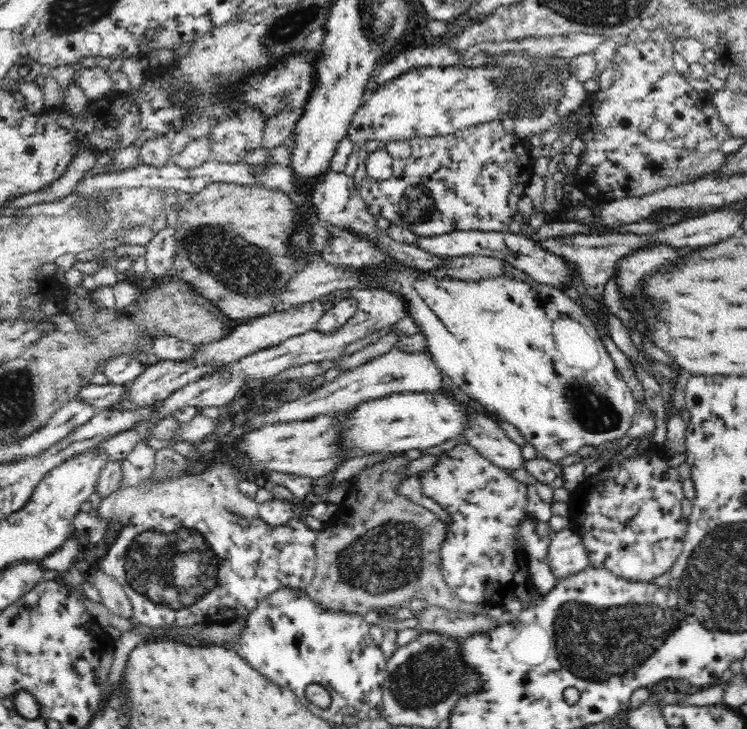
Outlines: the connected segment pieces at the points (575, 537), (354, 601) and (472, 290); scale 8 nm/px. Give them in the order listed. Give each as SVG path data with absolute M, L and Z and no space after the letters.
M570 529L551 534L548 560L558 579L568 578L590 566L589 554L582 537Z
M396 454L388 457L383 463L372 466L372 468L365 468L357 474L357 480L354 480L354 485L350 486L348 495L338 505L338 514L335 514L325 525L321 532L317 535L315 540L315 575L311 580L311 583L307 585L303 591L318 604L322 604L324 609L354 612L359 615L365 615L374 610L376 612L384 612L386 608L390 606L401 607L406 605L411 598L419 598L424 600L429 605L437 605L444 609L460 610L466 613L472 613L473 615L486 615L486 605L482 603L464 602L458 596L455 596L447 586L447 582L443 579L441 566L440 566L440 548L444 539L446 539L448 530L446 529L446 523L442 520L438 520L436 514L426 510L426 508L420 507L418 504L411 502L396 493L396 488L402 482L403 477L400 477L399 470L402 466L408 464L408 459L404 457L404 454Z
M400 268L398 272L390 270L390 274L380 282L374 289L382 288L390 293L405 298L410 311L410 317L416 321L421 328L421 339L440 370L447 377L449 384L457 390L458 394L472 402L477 408L495 418L507 420L522 432L526 441L530 442L536 449L537 456L558 463L561 458L569 454L575 454L582 446L593 446L597 448L605 442L612 442L626 436L626 432L633 426L633 418L637 411L637 400L633 392L628 388L620 372L614 367L614 362L602 343L603 337L599 334L594 320L589 314L584 313L581 306L572 301L564 291L552 286L528 283L515 280L509 273L498 277L489 277L474 282L463 282L462 280L437 280L432 276L421 276L417 272L411 272L407 268Z

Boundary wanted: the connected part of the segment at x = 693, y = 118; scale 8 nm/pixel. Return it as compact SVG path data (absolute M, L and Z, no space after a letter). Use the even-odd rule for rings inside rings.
M655 25L654 29L650 32L648 38L643 42L630 41L624 46L620 46L616 50L616 56L614 56L614 62L611 67L615 70L615 79L612 86L608 89L597 89L591 87L587 100L584 101L578 109L574 111L574 120L577 125L577 132L579 137L584 141L585 148L582 150L580 156L577 158L578 166L572 169L573 180L570 180L573 187L579 188L585 194L586 198L592 200L595 203L607 203L614 199L624 199L628 197L640 197L650 192L656 192L657 190L669 187L670 185L675 186L684 182L691 171L691 168L697 163L702 164L702 175L706 173L714 173L722 168L725 164L724 156L710 156L712 150L718 150L720 144L730 138L731 133L727 129L727 126L720 120L719 112L704 112L702 110L702 104L700 104L700 96L698 92L688 83L685 78L680 76L680 72L673 66L672 52L678 48L676 43L677 39L670 33L665 26ZM652 74L658 74L658 80L662 78L662 82L674 82L670 88L650 88L650 86L660 86L656 84L656 80L652 80Z

